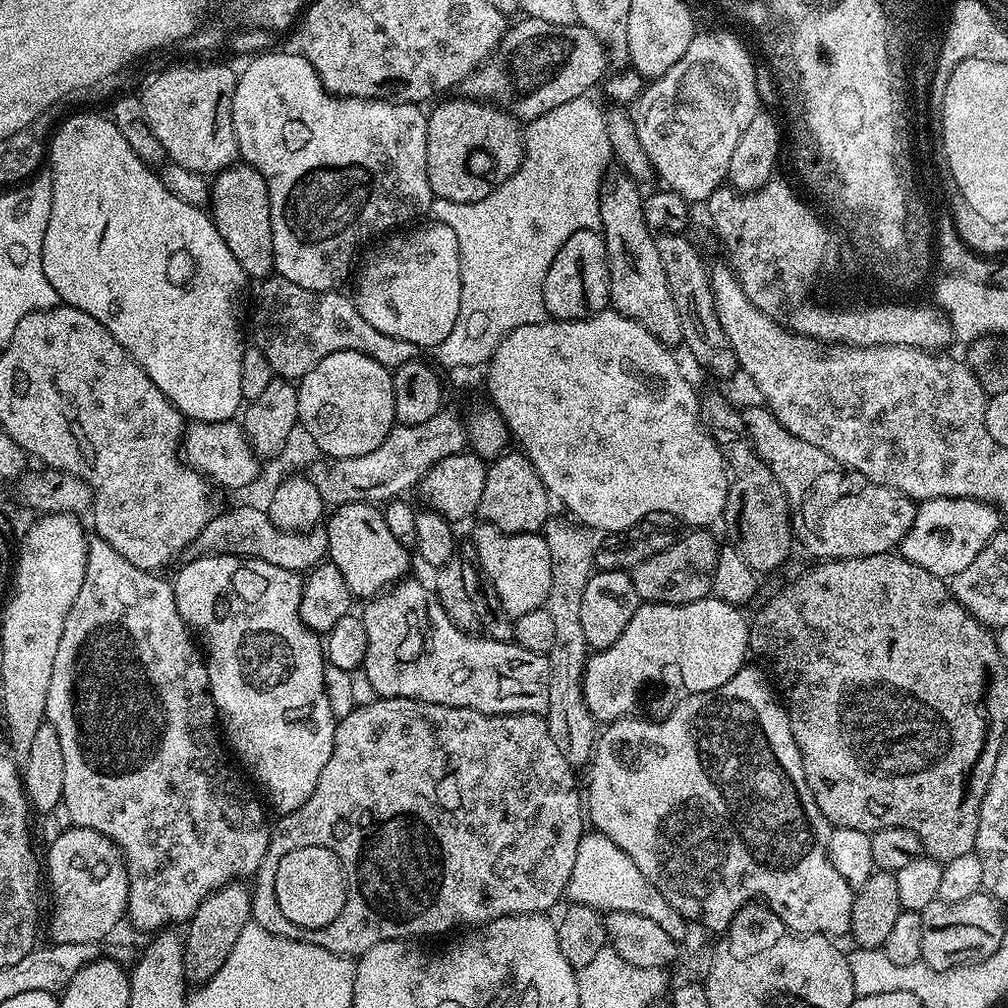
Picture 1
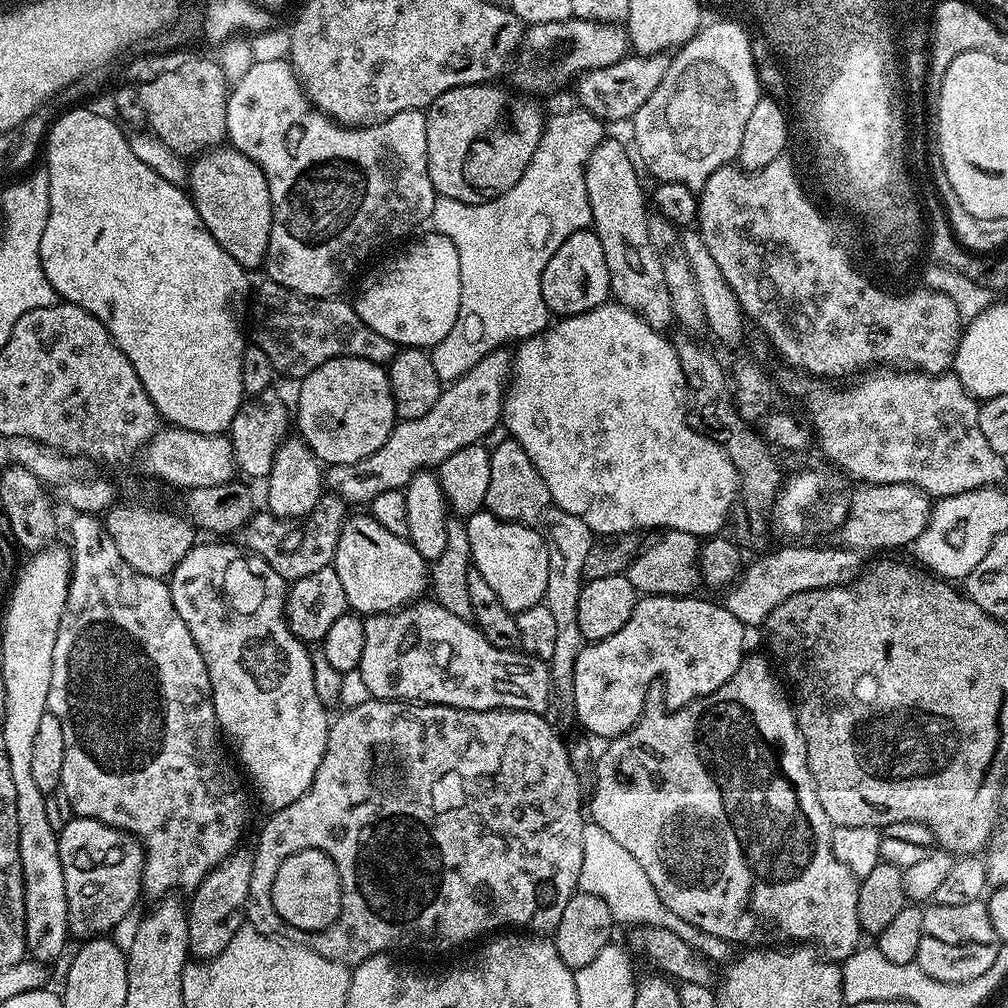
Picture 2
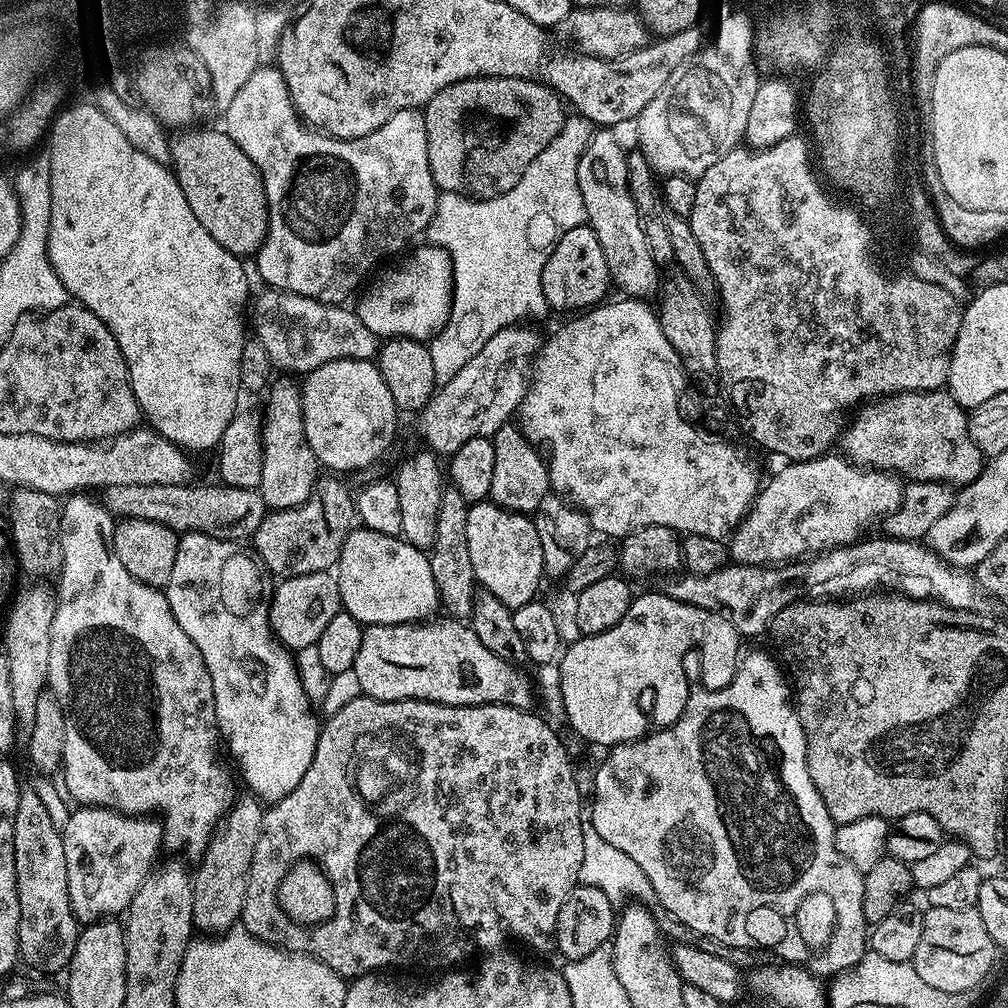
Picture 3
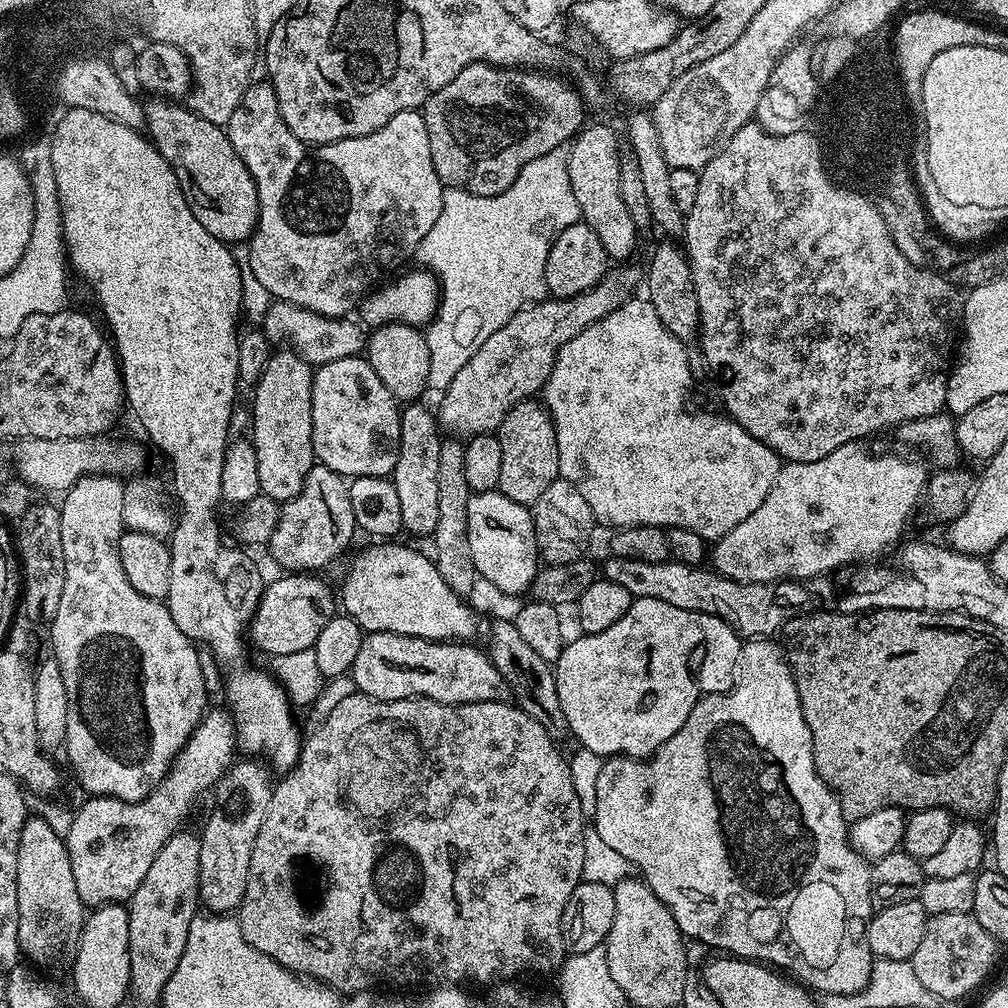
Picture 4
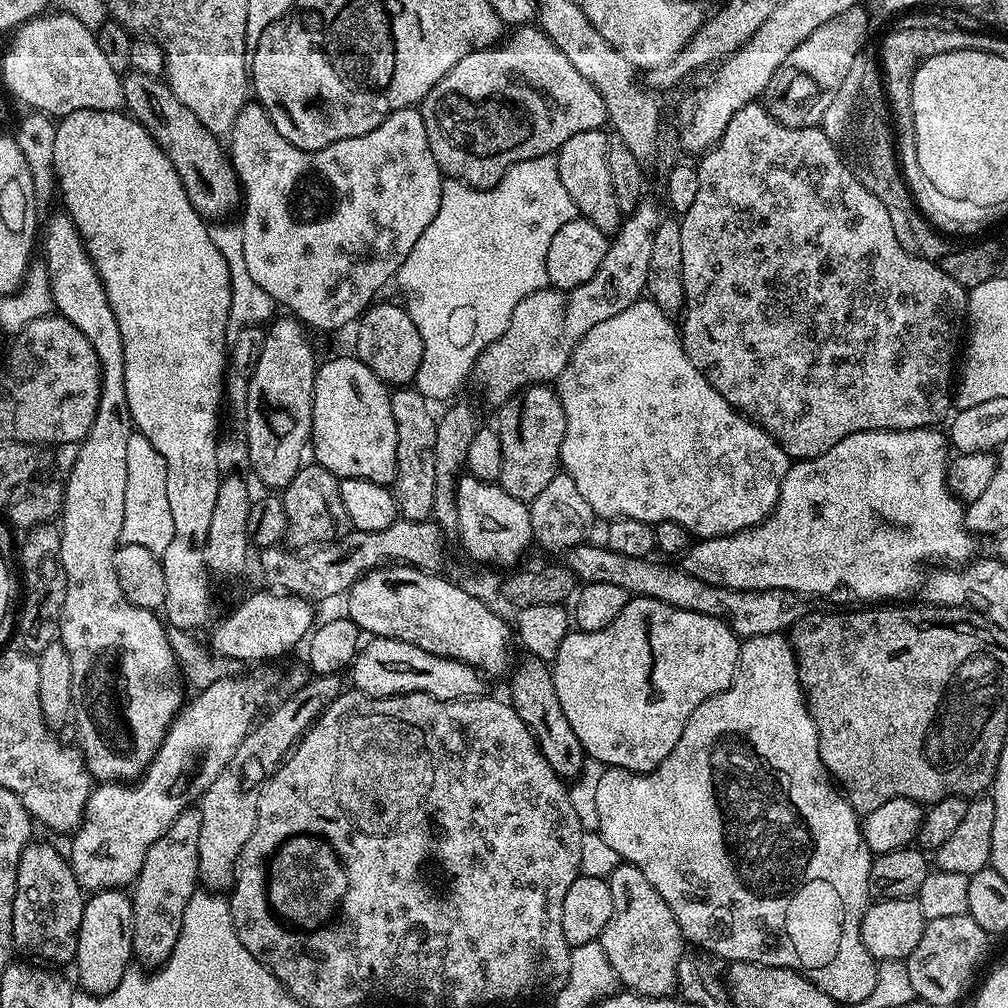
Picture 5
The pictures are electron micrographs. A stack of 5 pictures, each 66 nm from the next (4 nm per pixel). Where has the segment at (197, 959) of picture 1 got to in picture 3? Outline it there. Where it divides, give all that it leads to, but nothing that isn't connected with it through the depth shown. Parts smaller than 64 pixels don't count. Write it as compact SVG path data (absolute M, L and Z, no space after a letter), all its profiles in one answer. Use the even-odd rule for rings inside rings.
M251 794L241 795L228 809L219 829L200 857L200 869L192 878L194 890L194 914L192 923L200 934L223 934L240 920L246 902L246 886L250 874L250 862L254 862L254 846L262 834L265 805Z

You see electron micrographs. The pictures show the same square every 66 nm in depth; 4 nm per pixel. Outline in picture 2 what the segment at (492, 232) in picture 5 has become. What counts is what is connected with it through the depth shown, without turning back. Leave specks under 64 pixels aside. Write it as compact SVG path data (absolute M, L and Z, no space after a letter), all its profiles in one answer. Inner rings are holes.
M583 110L575 111L547 117L544 133L538 142L538 150L534 150L530 166L526 166L522 178L518 178L518 182L510 190L485 204L463 204L445 196L437 196L434 202L431 227L454 242L462 278L462 294L454 330L450 330L450 334L446 334L446 338L442 338L442 342L438 342L430 352L434 370L438 370L441 382L457 380L471 370L487 352L507 345L507 340L526 340L549 327L550 313L542 298L542 270L546 270L546 262L554 258L558 246L562 246L562 242L566 242L570 234L592 227L592 211L584 171L592 151L606 138L605 125L597 116Z

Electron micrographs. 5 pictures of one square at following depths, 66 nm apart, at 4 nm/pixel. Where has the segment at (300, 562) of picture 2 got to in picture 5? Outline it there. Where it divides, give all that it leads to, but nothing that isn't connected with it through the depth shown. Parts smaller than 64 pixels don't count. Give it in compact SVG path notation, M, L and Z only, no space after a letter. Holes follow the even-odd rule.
M308 462L301 466L298 474L288 483L288 487L283 489L282 499L288 519L286 540L293 549L307 550L321 544L329 544L332 540L339 540L349 531L346 506L342 506L340 480L321 464Z

